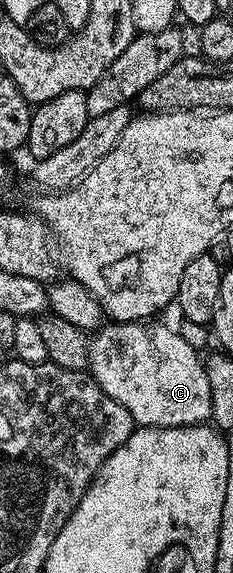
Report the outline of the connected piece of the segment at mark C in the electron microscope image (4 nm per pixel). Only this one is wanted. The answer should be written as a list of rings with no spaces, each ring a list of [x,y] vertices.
[[[110,323],[93,338],[92,360],[88,366],[99,387],[112,395],[120,407],[132,415],[135,426],[147,429],[183,429],[186,426],[201,426],[211,420],[212,391],[208,387],[208,375],[203,358],[178,333],[162,329],[158,341],[142,330],[138,323]]]

